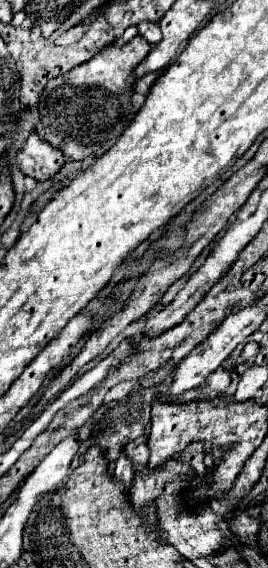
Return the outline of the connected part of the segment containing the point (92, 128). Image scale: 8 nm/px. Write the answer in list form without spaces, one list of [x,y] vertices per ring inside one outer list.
[[[136,36],[122,46],[106,46],[92,60],[50,80],[40,98],[40,120],[46,142],[62,150],[68,160],[84,160],[114,144],[132,112],[134,68],[150,50],[152,46],[142,36]]]

